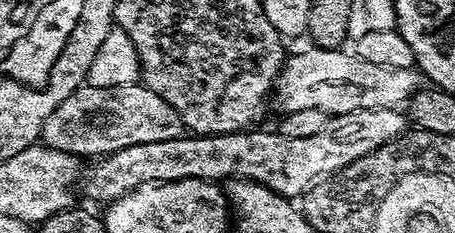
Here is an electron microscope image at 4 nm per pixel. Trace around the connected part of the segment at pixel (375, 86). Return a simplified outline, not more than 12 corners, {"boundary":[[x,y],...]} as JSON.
{"boundary":[[353,51],[287,55],[273,95],[283,113],[401,109],[414,68]]}

